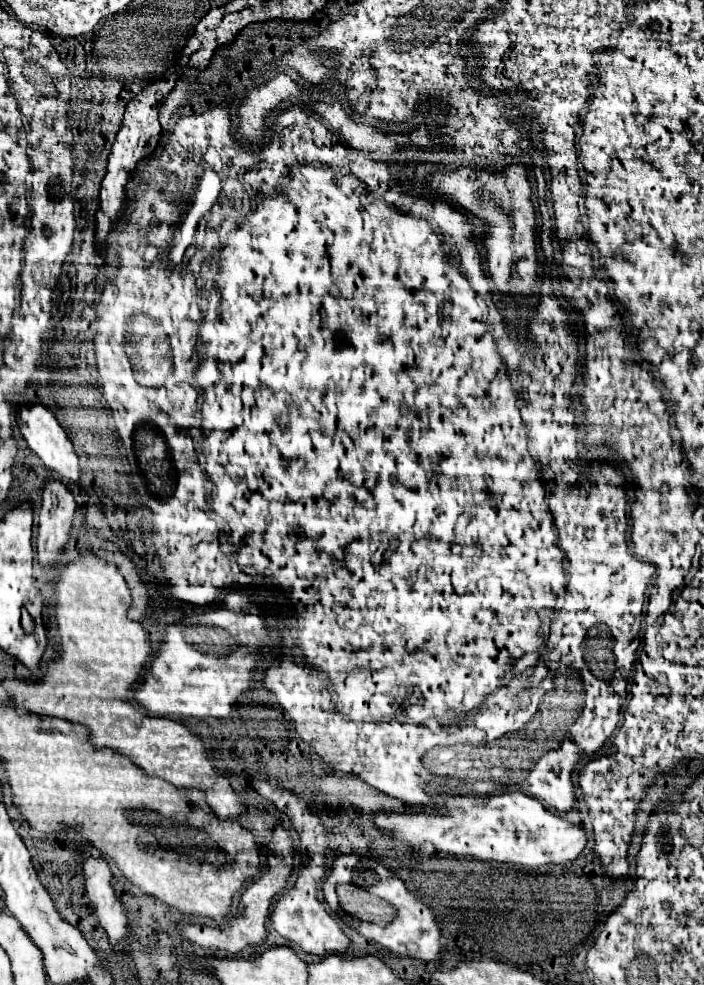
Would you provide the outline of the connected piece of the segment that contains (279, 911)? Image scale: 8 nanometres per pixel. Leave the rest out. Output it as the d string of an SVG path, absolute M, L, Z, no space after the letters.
M312 868L302 870L296 884L278 898L270 922L272 928L286 940L302 946L302 950L306 954L314 954L314 956L326 956L326 954L344 954L348 948L348 938L344 936L344 932L340 930L338 922L324 910L324 906L318 902L316 898L316 882L318 878L314 878Z

